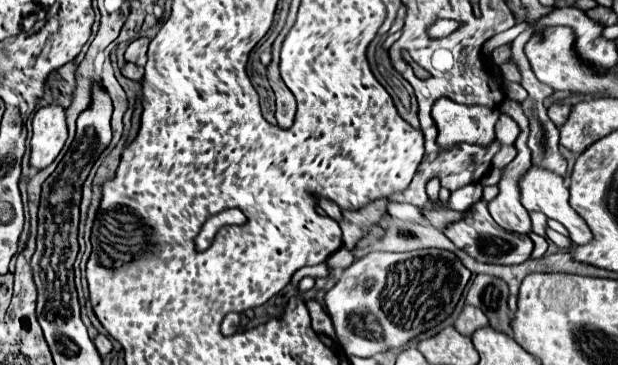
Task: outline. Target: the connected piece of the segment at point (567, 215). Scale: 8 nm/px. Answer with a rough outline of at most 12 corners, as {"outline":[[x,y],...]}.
{"outline":[[530,165],[520,201],[560,221],[576,245],[592,241],[586,221],[570,207],[562,177]]}

